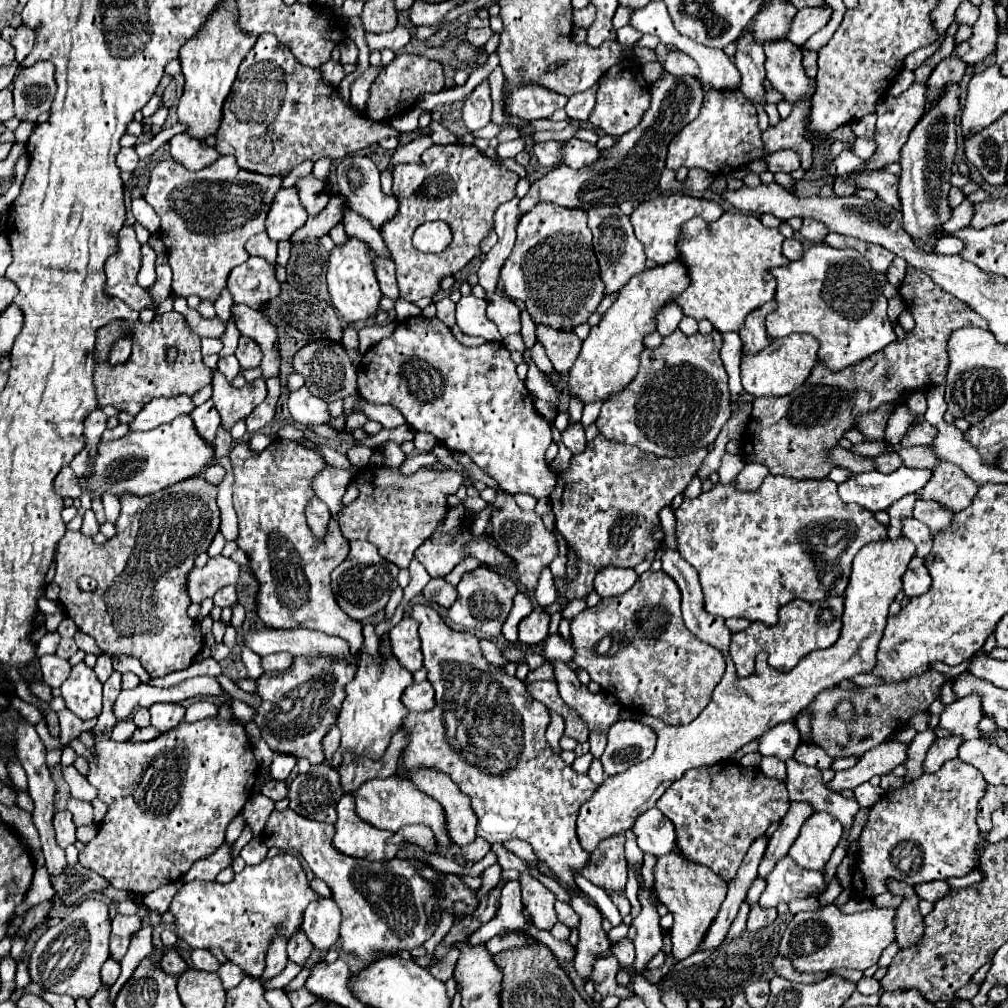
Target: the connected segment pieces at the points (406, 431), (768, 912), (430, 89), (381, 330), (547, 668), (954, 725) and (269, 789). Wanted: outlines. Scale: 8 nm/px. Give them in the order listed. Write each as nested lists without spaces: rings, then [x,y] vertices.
[[[401,425],[401,427],[393,429],[393,431],[383,429],[381,433],[369,437],[369,439],[365,439],[365,441],[355,441],[355,443],[357,443],[357,445],[365,445],[365,443],[371,443],[371,441],[373,441],[375,445],[381,445],[381,443],[385,443],[385,441],[395,441],[397,445],[401,445],[401,443],[405,443],[405,441],[413,441],[413,437],[415,437],[415,429],[409,427],[409,425]]]
[[[753,905],[749,911],[749,919],[747,919],[747,929],[749,931],[759,931],[761,927],[767,927],[773,919],[777,917],[777,909],[763,909],[761,905]]]
[[[397,55],[375,79],[369,89],[369,99],[365,105],[365,115],[373,121],[389,121],[397,113],[409,109],[423,93],[437,93],[445,87],[443,67],[439,61],[431,61],[421,55]]]
[[[377,325],[363,327],[363,329],[359,331],[359,351],[365,353],[369,347],[377,345],[383,337],[387,337],[387,335],[393,333],[391,329],[395,329],[395,325],[389,325],[389,327],[377,327]]]
[[[545,662],[543,666],[536,669],[533,672],[529,672],[524,683],[528,685],[529,683],[537,680],[554,680],[553,669],[550,662]]]
[[[969,693],[967,697],[947,705],[947,709],[941,713],[939,727],[945,727],[953,735],[959,735],[965,739],[981,739],[983,737],[979,729],[981,719],[983,719],[981,697],[977,693]]]
[[[269,781],[265,785],[261,785],[261,793],[267,795],[273,801],[281,801],[287,797],[287,785],[285,783],[277,783],[277,781]]]

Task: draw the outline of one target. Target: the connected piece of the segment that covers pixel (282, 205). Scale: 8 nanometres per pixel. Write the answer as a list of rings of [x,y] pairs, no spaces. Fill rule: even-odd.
[[[293,187],[281,189],[267,213],[265,233],[279,243],[289,239],[303,225],[303,221],[307,221],[307,211],[299,201],[297,191]]]

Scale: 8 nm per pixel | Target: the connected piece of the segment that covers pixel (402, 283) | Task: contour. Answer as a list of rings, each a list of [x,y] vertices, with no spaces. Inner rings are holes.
[[[461,143],[431,145],[421,155],[421,163],[395,167],[393,195],[399,201],[399,211],[395,219],[381,229],[381,235],[397,265],[397,283],[405,301],[433,297],[443,277],[461,271],[479,253],[479,241],[495,227],[495,209],[515,197],[517,181],[517,173],[489,159],[477,147]],[[427,221],[445,221],[455,229],[455,237],[445,251],[421,253],[411,245],[413,231]]]

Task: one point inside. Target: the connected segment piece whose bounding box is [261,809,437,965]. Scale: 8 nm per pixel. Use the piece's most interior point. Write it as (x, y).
(383, 904)

